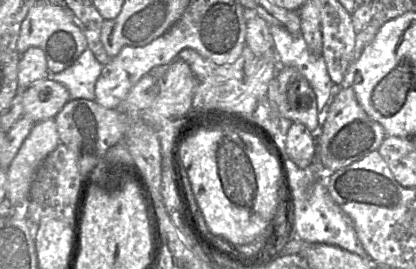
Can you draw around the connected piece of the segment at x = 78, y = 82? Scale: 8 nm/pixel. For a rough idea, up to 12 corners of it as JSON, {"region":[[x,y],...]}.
{"region":[[87,48],[73,65],[47,78],[70,100],[95,100],[103,65]]}

